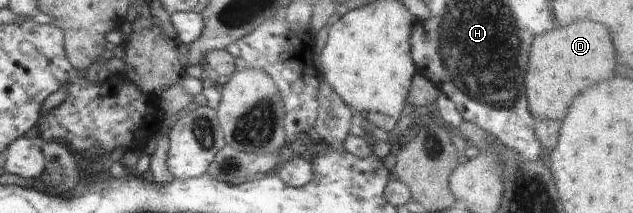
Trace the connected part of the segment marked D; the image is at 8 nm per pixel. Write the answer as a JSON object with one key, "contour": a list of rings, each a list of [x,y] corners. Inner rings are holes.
{"contour":[[[573,22],[573,26],[559,26],[547,34],[533,38],[529,48],[526,97],[530,113],[547,120],[563,120],[575,96],[599,80],[615,76],[615,46],[607,26],[597,22]],[[561,72],[561,76],[557,76]],[[575,76],[575,78],[573,78]],[[581,90],[581,92],[579,92]]]}

